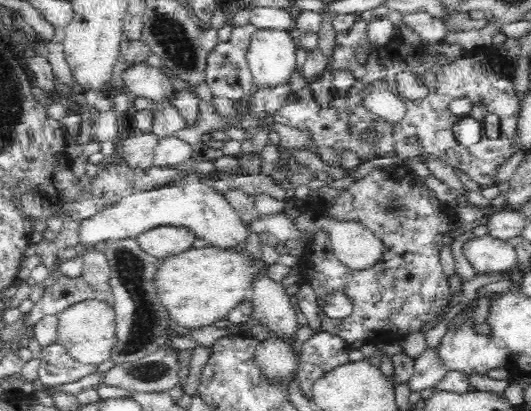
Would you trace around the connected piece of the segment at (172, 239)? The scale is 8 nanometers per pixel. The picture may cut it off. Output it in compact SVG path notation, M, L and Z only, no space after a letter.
M168 226L148 230L138 235L136 239L142 250L159 260L190 249L195 240L188 230Z

